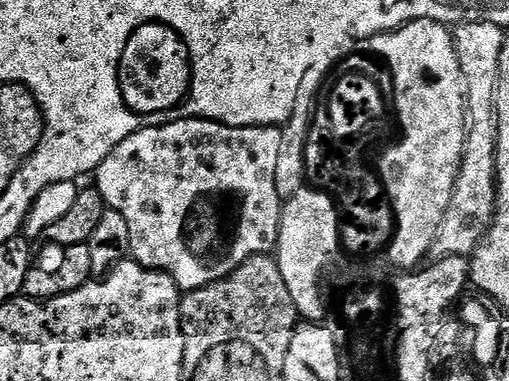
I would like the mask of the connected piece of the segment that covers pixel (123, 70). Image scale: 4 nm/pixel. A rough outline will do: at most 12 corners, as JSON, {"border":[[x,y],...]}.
{"border":[[170,25],[124,47],[120,97],[141,118],[185,103],[192,65]]}

